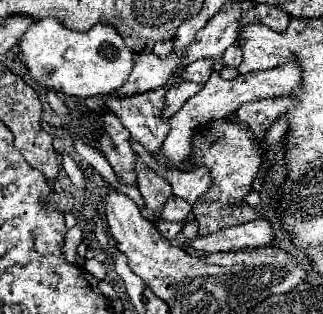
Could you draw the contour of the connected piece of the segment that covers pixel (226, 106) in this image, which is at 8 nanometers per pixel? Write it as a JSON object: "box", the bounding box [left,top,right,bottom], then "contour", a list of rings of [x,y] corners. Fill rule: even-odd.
{"box":[154,60,300,168],"contour":[[[288,60],[284,66],[274,68],[274,70],[260,70],[260,72],[252,72],[246,76],[238,76],[236,80],[222,80],[222,76],[218,72],[212,72],[206,86],[196,96],[186,100],[186,104],[180,108],[180,112],[176,112],[172,118],[168,118],[170,132],[168,132],[166,140],[162,142],[162,148],[154,154],[154,158],[156,160],[168,158],[170,160],[168,168],[180,168],[182,162],[186,162],[186,158],[192,152],[192,142],[194,142],[196,132],[200,132],[214,120],[220,120],[220,118],[228,116],[230,112],[236,112],[236,108],[246,102],[292,94],[300,84],[298,76],[300,76],[300,70],[298,70],[298,64],[294,64],[294,60]]]}

